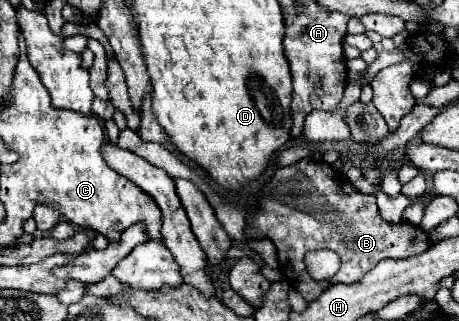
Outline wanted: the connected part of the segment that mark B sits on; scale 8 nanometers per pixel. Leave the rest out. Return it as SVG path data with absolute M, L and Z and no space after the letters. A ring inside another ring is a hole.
M301 159L301 161L293 163L293 165L281 167L273 175L273 179L265 185L265 189L261 193L263 205L261 205L259 213L257 213L257 217L251 219L251 225L261 229L263 235L275 243L281 273L305 297L307 303L315 301L319 297L319 291L329 287L329 281L313 281L311 275L307 273L303 257L311 249L333 249L335 253L339 253L341 269L337 271L337 277L345 277L345 283L353 283L353 281L359 281L367 271L371 271L371 267L375 267L381 259L419 255L419 253L427 251L429 245L431 245L429 243L431 239L429 239L429 235L423 229L419 229L419 227L415 227L415 225L411 225L407 221L401 221L397 225L391 225L391 223L383 221L373 195L361 195L361 193L343 193L343 195L335 195L333 193L333 195L327 195L327 191L323 191L323 189L335 191L333 179L341 179L341 173L335 171L331 165L327 165L325 161ZM313 189L321 191L323 195L327 195L327 199L319 199Z

